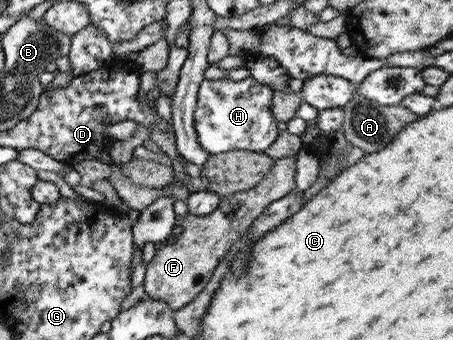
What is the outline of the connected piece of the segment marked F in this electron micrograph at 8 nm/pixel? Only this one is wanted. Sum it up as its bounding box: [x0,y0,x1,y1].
[144,154,297,312]

